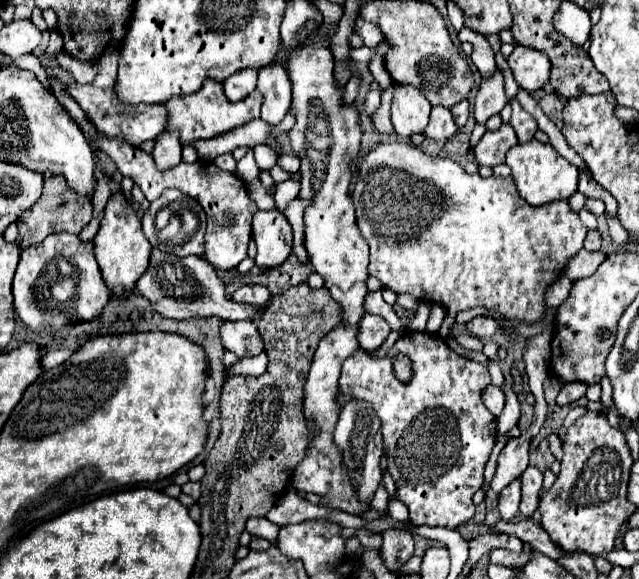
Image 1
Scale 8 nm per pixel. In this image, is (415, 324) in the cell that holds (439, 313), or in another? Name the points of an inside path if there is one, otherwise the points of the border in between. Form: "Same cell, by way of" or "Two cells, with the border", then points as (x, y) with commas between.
Two cells, with the border (424, 331), (425, 326), (427, 325), (427, 320), (429, 319), (431, 313), (431, 305)

